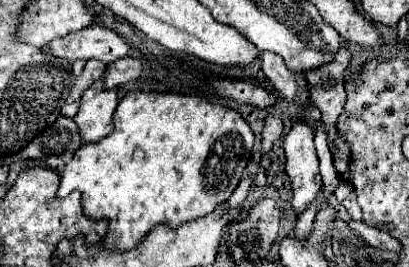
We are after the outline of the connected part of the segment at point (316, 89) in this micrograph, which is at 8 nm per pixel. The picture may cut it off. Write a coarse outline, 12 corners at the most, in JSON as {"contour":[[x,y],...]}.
{"contour":[[341,47],[335,63],[305,77],[319,107],[329,149],[345,107],[343,73],[351,51]]}

